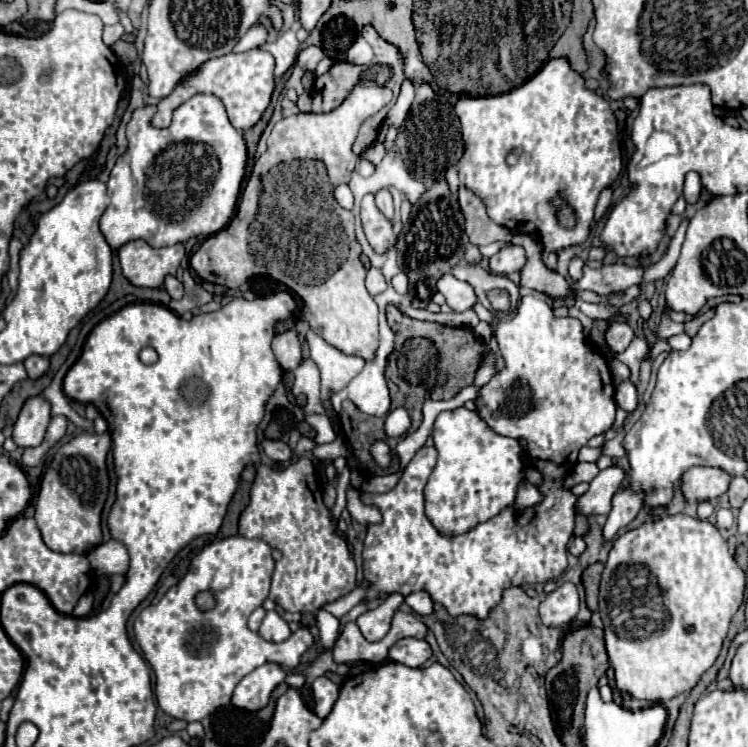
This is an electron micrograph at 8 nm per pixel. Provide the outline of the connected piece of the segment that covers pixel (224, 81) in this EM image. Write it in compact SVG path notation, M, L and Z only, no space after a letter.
M248 50L242 54L226 54L220 58L212 58L206 60L198 70L186 74L174 88L174 92L166 98L162 98L158 102L158 112L152 119L152 126L156 128L166 128L172 120L172 112L174 108L178 108L178 104L186 102L186 98L192 98L194 94L216 94L222 102L254 102L254 124L262 118L264 110L270 104L272 92L274 92L274 56L266 50Z

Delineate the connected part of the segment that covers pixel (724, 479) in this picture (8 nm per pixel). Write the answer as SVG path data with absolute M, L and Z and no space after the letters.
M696 466L690 468L682 478L682 492L688 502L716 500L730 486L732 476L722 468L706 468Z

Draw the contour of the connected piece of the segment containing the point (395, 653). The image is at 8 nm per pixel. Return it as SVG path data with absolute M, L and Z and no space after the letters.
M402 638L390 648L390 660L400 662L410 668L422 666L430 656L432 656L430 644L418 638Z

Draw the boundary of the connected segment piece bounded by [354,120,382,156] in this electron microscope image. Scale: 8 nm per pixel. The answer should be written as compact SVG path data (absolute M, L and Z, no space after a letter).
M374 120L374 122L368 122L364 124L362 132L358 132L358 138L354 142L354 152L360 156L364 148L368 148L370 144L376 142L376 136L378 136L378 128L380 128L380 122L382 120Z

